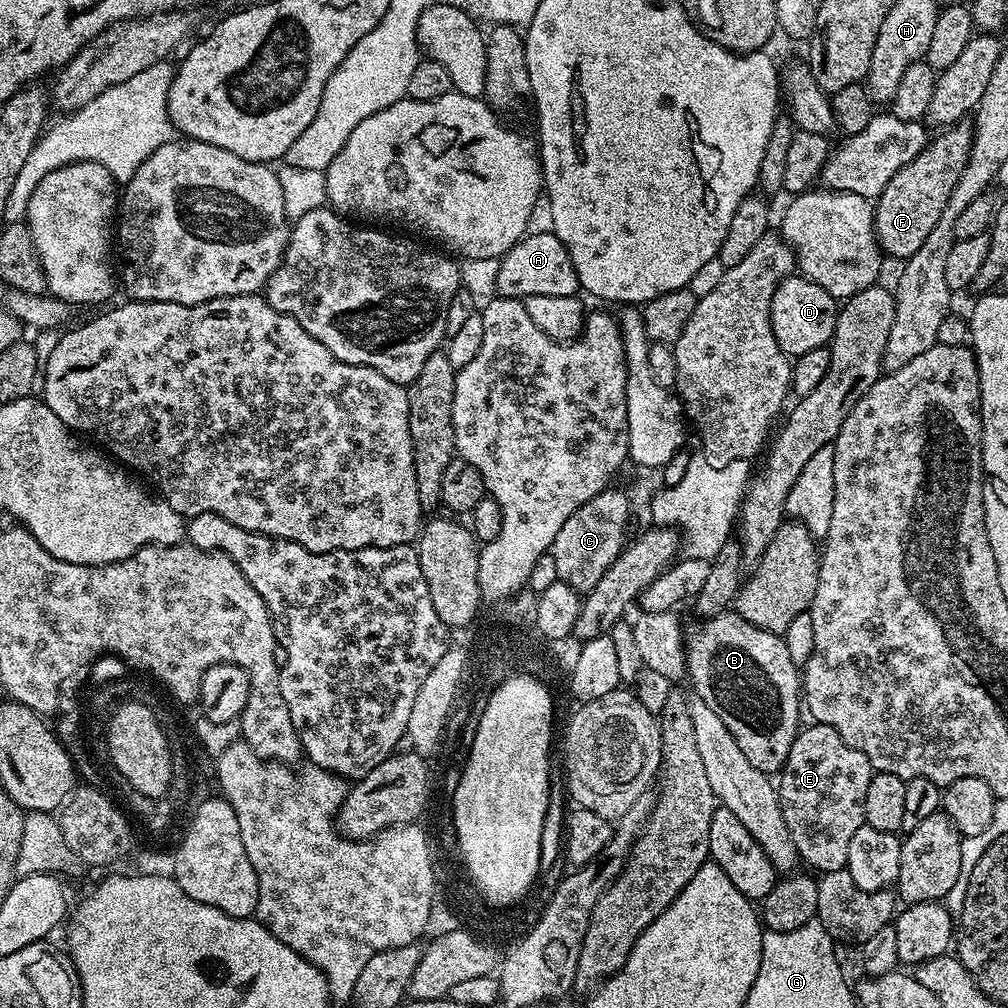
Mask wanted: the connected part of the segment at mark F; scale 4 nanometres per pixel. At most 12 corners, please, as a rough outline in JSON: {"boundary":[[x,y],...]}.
{"boundary":[[971,123],[933,135],[875,197],[885,257],[938,226],[968,161]]}

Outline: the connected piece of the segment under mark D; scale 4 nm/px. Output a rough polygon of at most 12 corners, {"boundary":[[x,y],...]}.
{"boundary":[[786,277],[770,318],[795,358],[831,345],[838,302],[813,280]]}

